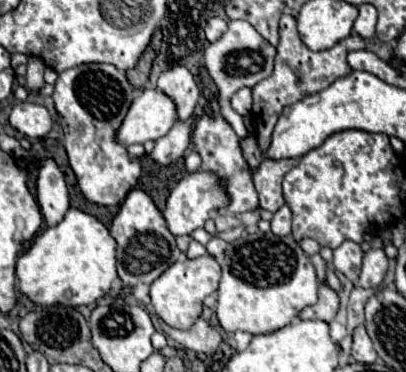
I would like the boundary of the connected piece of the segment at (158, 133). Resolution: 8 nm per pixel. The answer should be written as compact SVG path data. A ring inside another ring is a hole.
M144 89L132 101L120 129L116 131L116 141L124 147L132 143L146 143L150 139L164 137L176 121L176 105L160 89Z

